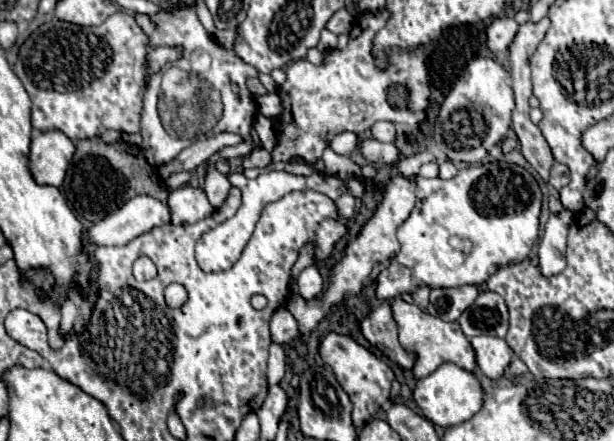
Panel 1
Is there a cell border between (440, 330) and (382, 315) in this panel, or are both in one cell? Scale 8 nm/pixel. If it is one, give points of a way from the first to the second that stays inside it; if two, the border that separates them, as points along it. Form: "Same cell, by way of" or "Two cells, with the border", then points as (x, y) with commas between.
Two cells, with the border (390, 301), (391, 306), (393, 306), (394, 319), (398, 324), (399, 340), (402, 347), (417, 353), (416, 366), (411, 370)

